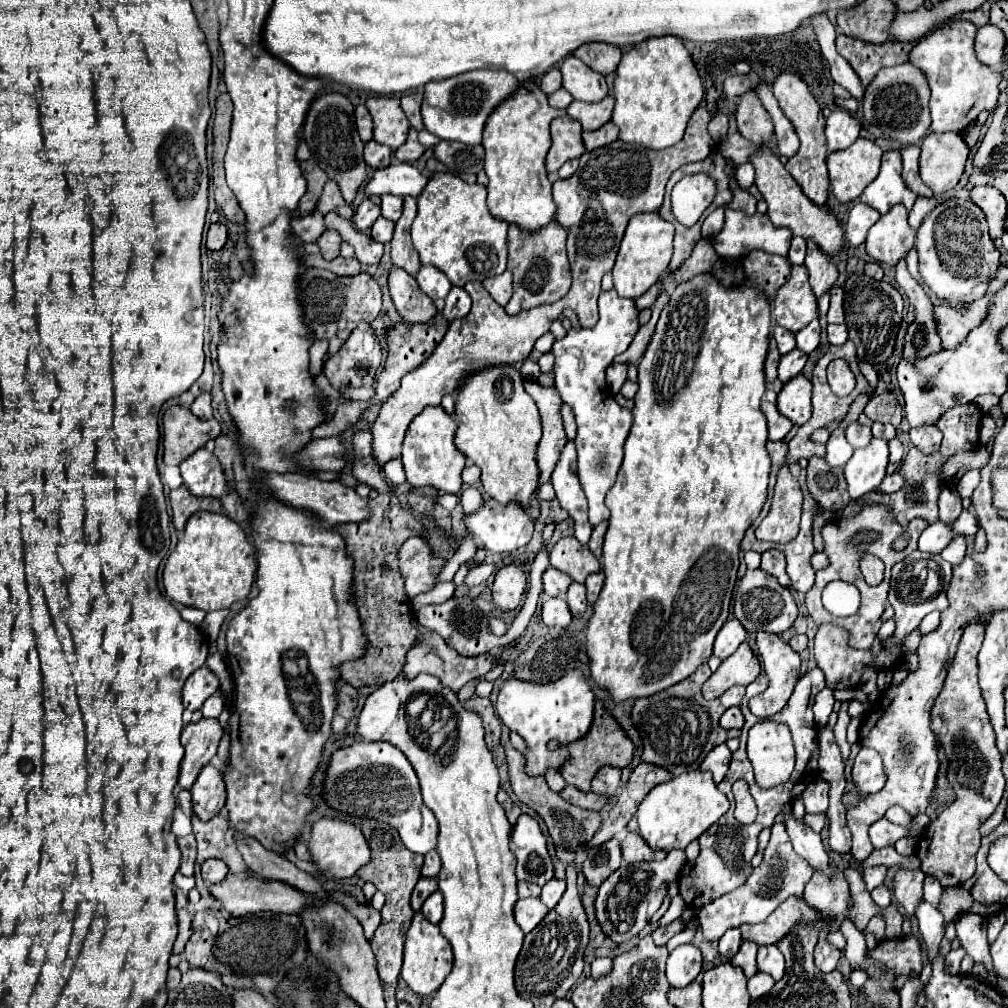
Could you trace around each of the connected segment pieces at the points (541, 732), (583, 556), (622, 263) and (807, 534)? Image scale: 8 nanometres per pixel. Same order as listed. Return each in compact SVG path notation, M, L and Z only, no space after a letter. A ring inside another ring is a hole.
M579 669L567 673L567 677L555 681L555 685L523 685L523 681L507 681L499 691L495 709L499 719L525 739L529 747L525 753L529 773L543 775L547 767L559 769L559 765L563 765L567 759L567 745L575 741L575 737L583 737L587 725L591 725L593 691ZM551 739L559 741L559 749L551 751L547 747Z
M563 537L549 553L551 565L563 573L567 573L573 581L583 583L587 575L601 569L595 555L589 551L587 545L575 541L575 537Z
M657 211L653 213L639 213L633 215L625 237L621 241L619 253L617 253L617 261L613 267L613 283L615 289L619 293L619 297L631 297L637 299L641 297L653 283L657 283L657 279L661 277L661 273L667 269L671 255L673 255L673 235L675 235L675 227L671 221L665 221Z
M799 465L791 467L791 475L797 479L801 491L803 491L803 511L801 511L801 525L799 525L799 533L793 541L783 543L783 545L775 545L775 549L785 553L787 559L787 575L791 577L793 589L807 593L807 589L811 589L813 579L815 579L815 571L809 563L809 557L815 553L813 543L811 543L811 523L813 523L813 507L815 507L815 499L811 497L811 493L807 493L807 485L805 485L805 471Z

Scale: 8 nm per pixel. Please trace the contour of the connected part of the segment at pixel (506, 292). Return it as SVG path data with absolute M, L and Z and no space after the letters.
M509 271L489 277L483 281L483 287L491 293L491 297L499 303L499 305L507 305L507 301L511 299L511 283L513 283L513 275Z

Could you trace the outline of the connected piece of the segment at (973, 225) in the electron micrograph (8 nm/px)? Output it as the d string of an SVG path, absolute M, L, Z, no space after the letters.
M965 195L939 201L917 231L919 273L937 299L949 305L965 305L987 293L989 281L1001 267L1001 253L989 237L983 211Z

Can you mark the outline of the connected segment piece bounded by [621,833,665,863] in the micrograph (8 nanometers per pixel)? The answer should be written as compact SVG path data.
M627 833L627 837L621 843L621 853L625 863L637 863L637 861L653 861L653 859L661 859L665 853L661 853L659 857L655 855L655 851L645 843L645 839L639 833Z

